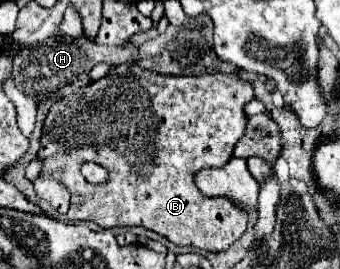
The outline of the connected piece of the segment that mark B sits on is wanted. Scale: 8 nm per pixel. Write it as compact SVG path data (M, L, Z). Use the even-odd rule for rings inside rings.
M123 63L113 67L103 79L99 81L91 81L89 85L81 87L81 91L71 93L61 97L57 103L51 105L47 119L43 123L43 135L41 135L41 147L37 153L37 159L43 163L43 169L39 175L47 175L53 179L59 179L71 194L70 207L67 212L67 219L75 221L93 221L97 223L101 229L111 229L111 227L129 227L129 225L141 225L145 229L151 229L163 237L167 237L171 243L175 245L191 245L203 251L225 251L233 241L239 239L239 235L245 231L247 227L247 211L243 211L241 207L235 207L235 203L231 203L231 199L227 199L225 195L219 197L207 197L201 191L197 191L195 187L195 175L201 169L207 167L225 167L225 163L233 157L233 147L235 143L243 137L243 131L247 127L247 117L243 113L243 105L247 101L253 99L253 87L249 81L239 79L235 73L211 73L211 75L159 75L155 71L149 69L141 69L137 63ZM87 161L95 161L101 167L105 167L109 171L109 179L107 183L99 183L95 187L95 183L87 183L79 171L79 167Z

